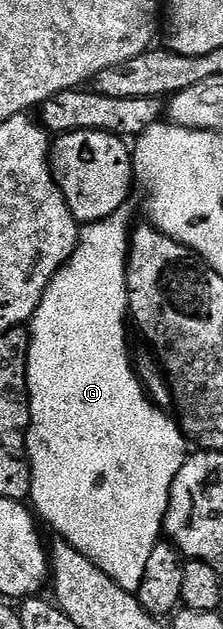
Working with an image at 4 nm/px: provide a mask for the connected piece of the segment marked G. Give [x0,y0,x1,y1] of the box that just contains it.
[25,220,187,594]

